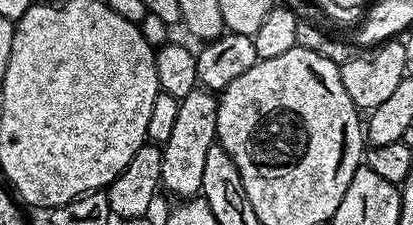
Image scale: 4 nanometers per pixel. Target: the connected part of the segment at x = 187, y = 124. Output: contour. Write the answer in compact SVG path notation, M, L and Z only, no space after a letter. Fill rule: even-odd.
M203 87L192 89L187 96L178 100L178 116L175 118L174 129L170 138L162 144L161 183L165 191L177 195L179 199L191 199L200 194L203 181L204 160L213 144L216 144L218 127L218 96Z

